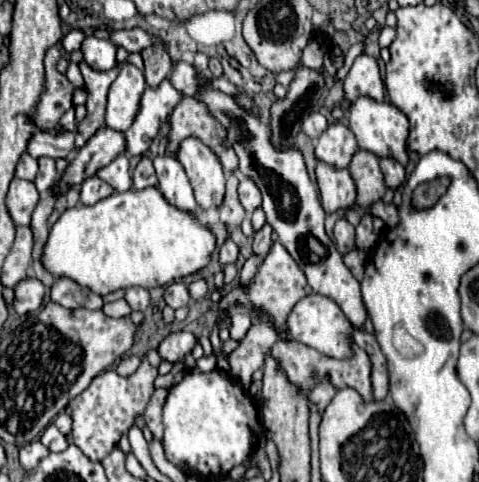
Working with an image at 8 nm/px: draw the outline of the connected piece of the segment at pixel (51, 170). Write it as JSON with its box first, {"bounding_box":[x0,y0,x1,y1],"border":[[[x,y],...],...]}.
{"bounding_box":[33,156,57,194],"border":[[[41,156],[41,158],[39,158],[39,172],[37,172],[37,178],[33,180],[33,184],[37,186],[37,190],[39,190],[41,194],[45,194],[55,182],[57,182],[55,160],[49,158],[49,156]]]}

